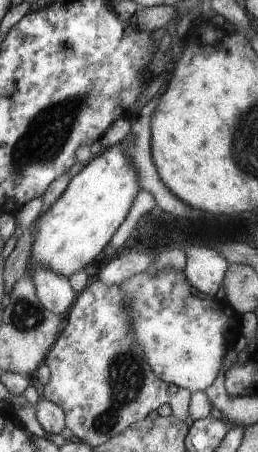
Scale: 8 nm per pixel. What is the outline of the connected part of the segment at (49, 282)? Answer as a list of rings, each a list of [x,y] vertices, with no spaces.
[[[43,268],[35,269],[32,278],[42,306],[65,317],[76,298],[68,279]]]

